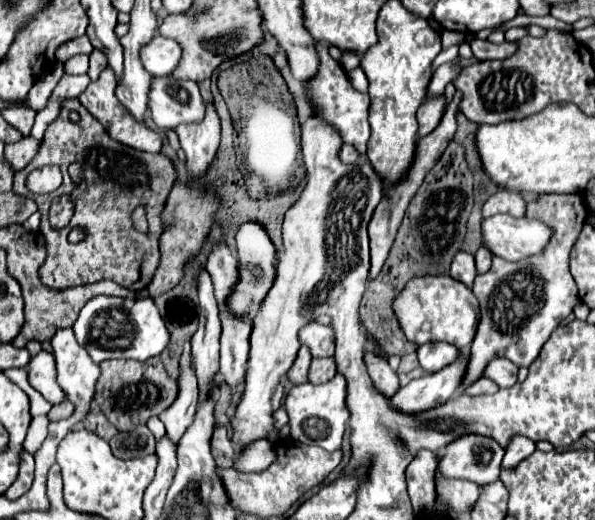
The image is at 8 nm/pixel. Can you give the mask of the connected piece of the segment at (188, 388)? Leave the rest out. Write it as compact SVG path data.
M191 340L185 342L183 352L179 356L179 378L177 378L177 398L173 404L159 414L159 420L165 424L169 438L173 442L179 442L181 434L191 426L197 400L199 400L199 388L197 388L197 376L193 370L193 354L191 354Z

